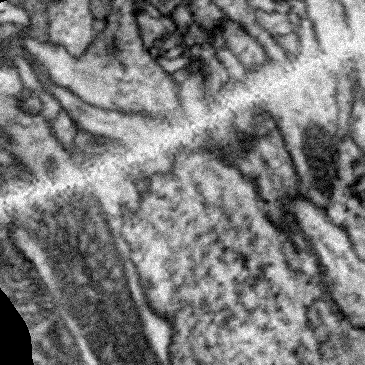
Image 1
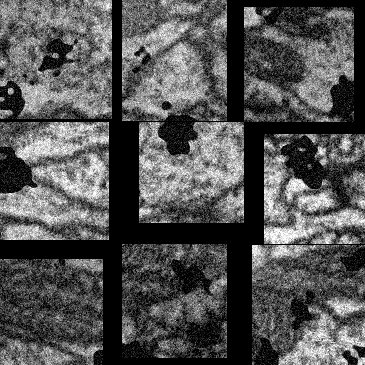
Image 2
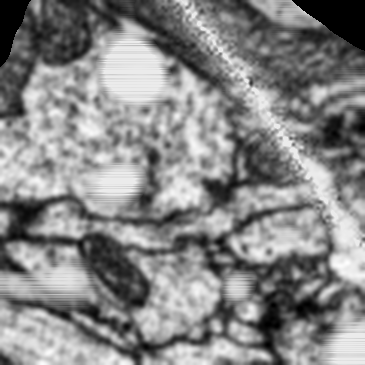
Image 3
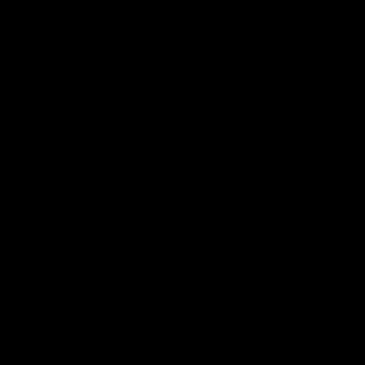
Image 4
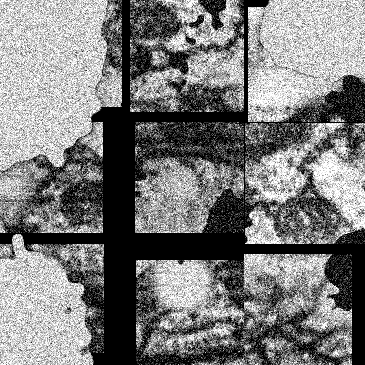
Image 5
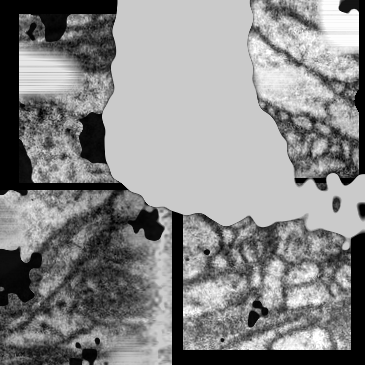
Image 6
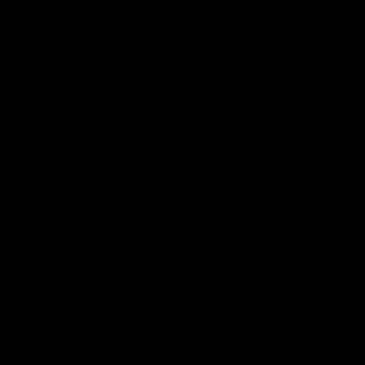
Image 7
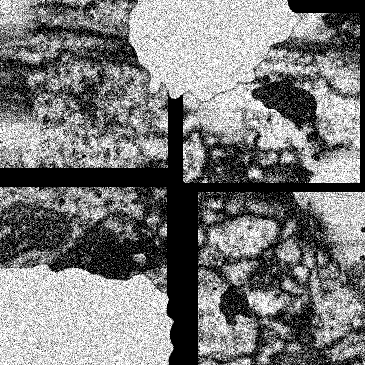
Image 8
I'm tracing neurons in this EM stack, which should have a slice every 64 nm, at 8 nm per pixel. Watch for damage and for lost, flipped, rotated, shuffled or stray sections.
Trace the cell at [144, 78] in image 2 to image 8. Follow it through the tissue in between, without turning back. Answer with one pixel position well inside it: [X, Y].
[246, 236]

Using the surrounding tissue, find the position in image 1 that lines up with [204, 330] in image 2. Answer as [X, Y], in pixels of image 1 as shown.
[32, 123]

